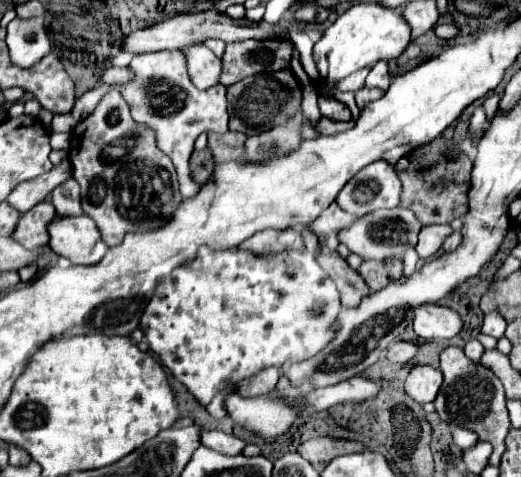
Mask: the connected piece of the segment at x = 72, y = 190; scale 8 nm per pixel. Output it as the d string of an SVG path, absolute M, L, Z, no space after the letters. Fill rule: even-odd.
M68 179L66 183L58 185L50 193L50 201L56 207L58 215L84 215L80 205L80 187L74 179Z

